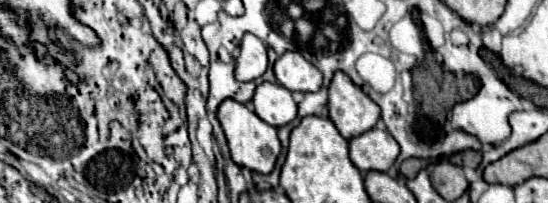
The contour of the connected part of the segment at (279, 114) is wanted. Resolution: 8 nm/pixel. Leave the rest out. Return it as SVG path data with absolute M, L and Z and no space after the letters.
M260 83L252 97L256 115L272 127L282 127L296 117L292 93L278 83Z

